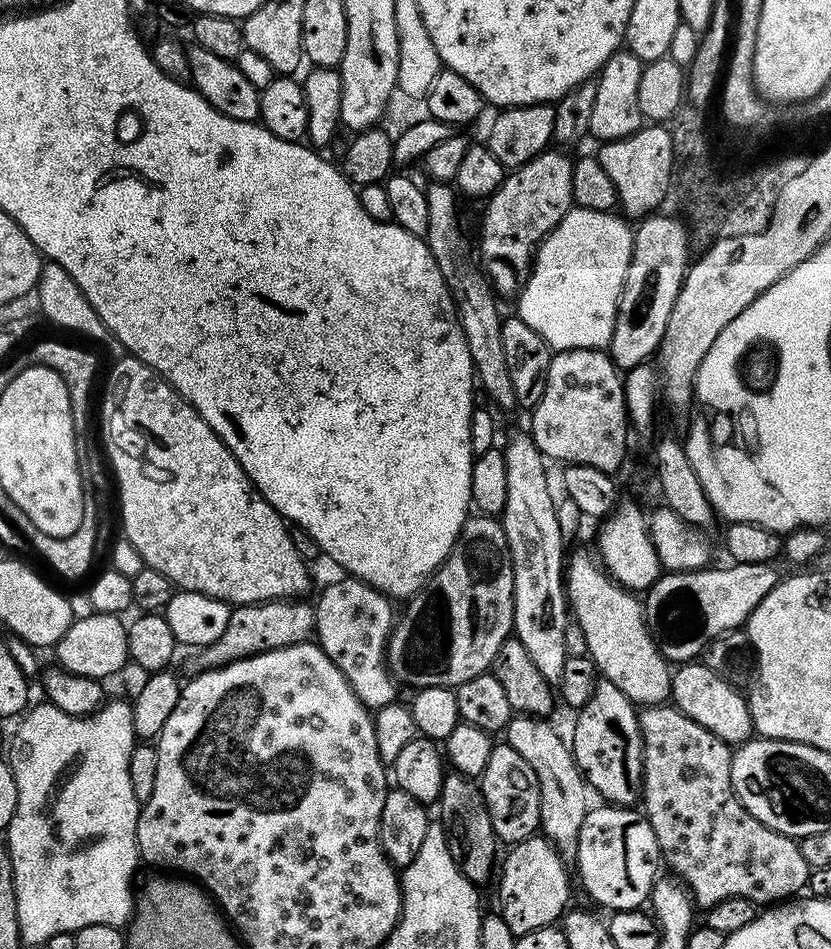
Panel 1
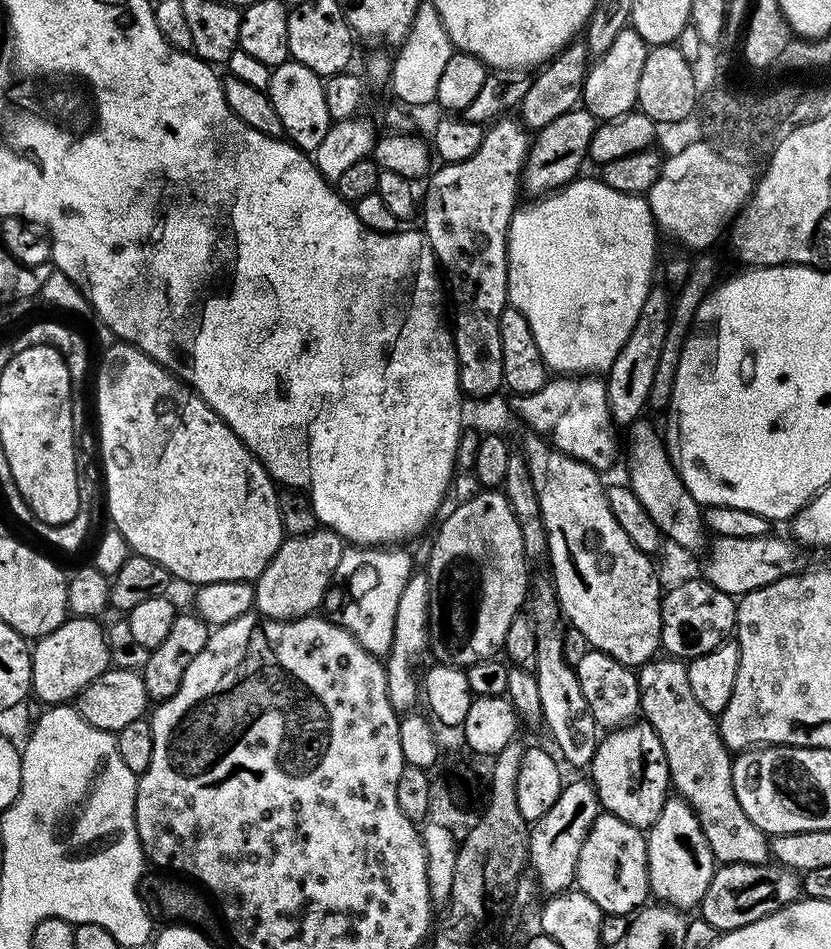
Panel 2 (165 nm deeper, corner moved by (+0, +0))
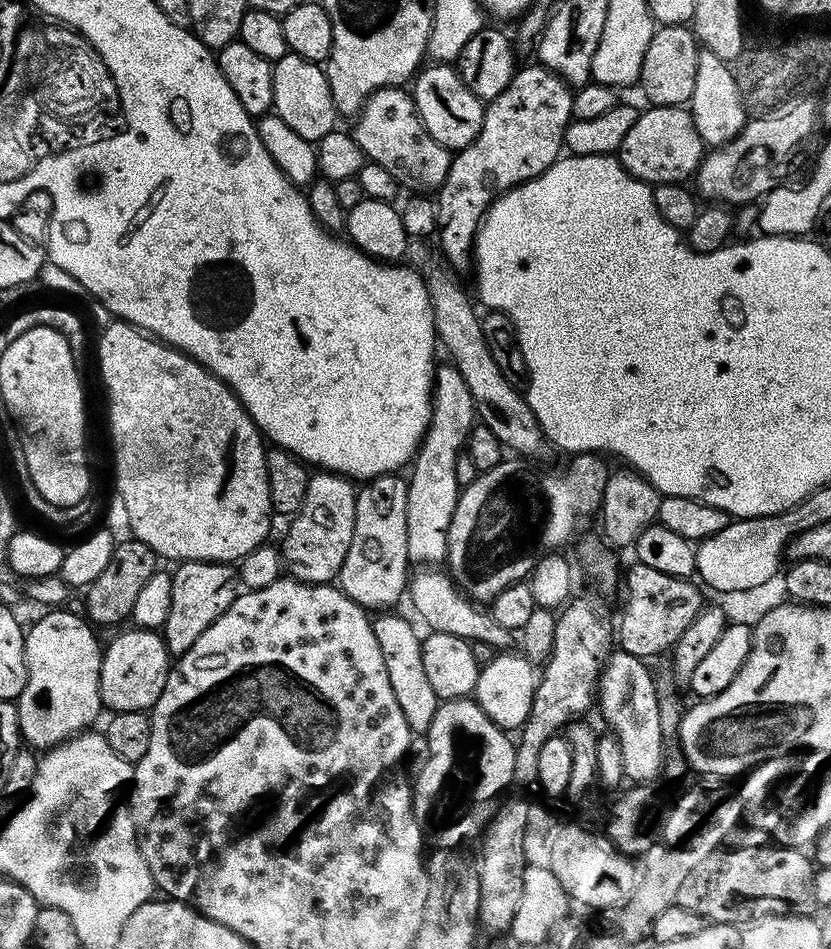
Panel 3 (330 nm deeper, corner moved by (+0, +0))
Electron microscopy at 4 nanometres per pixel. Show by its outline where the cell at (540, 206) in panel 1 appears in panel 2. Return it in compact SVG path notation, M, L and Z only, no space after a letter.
M573 110L567 116L558 118L558 122L550 122L546 130L542 130L538 135L531 137L531 144L524 152L524 174L522 177L522 188L525 193L529 192L529 197L539 198L557 188L564 187L571 180L577 179L581 175L580 167L590 160L590 142L594 142L594 134L598 125L595 120L585 116L583 111Z

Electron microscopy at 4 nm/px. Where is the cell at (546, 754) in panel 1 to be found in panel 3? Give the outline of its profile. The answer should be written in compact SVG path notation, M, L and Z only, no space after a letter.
M420 570L411 577L410 596L412 592L412 604L416 607L418 615L424 619L425 629L442 634L459 634L463 640L469 642L477 640L486 642L486 646L497 650L508 650L514 644L513 629L506 626L498 626L494 622L491 611L484 612L477 601L467 597L461 592L447 571L441 570Z

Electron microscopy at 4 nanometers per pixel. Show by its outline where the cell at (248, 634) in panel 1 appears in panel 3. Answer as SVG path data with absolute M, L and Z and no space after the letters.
M316 470L309 475L306 502L291 517L284 536L282 564L287 575L304 584L331 584L339 577L340 567L350 550L356 521L358 488L349 477Z

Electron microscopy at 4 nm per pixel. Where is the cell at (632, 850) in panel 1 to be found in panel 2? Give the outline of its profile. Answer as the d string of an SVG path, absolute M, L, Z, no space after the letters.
M602 812L582 844L576 877L579 891L598 903L605 915L628 916L635 913L650 896L645 833L614 815Z

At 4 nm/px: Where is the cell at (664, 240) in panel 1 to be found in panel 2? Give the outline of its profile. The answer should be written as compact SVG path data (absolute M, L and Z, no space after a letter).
M680 148L677 152L672 152L660 165L660 173L658 174L658 178L654 182L654 186L649 190L646 194L646 199L648 205L650 206L650 210L652 211L652 219L656 222L656 227L659 229L661 233L664 232L668 236L673 236L674 239L677 240L680 244L685 244L688 248L696 248L694 250L708 250L713 247L711 245L715 242L716 239L719 238L720 235L725 235L726 229L731 225L732 221L736 219L737 214L739 214L740 209L744 207L745 204L748 203L748 200L752 196L752 190L756 186L756 181L758 179L757 173L754 171L752 173L752 168L748 164L739 164L736 160L727 160L724 156L707 156L706 153L703 152L700 148Z

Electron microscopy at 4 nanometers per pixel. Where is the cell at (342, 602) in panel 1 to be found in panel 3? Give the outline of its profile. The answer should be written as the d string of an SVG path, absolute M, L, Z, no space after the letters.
M389 474L387 476L376 476L374 479L367 481L357 491L356 494L356 521L354 522L354 538L350 542L350 550L346 554L346 558L342 562L340 567L340 574L338 577L338 586L342 589L347 596L355 604L359 604L361 608L365 610L373 610L372 608L380 608L376 610L388 610L391 604L396 604L400 600L400 595L405 595L406 589L410 584L410 561L408 559L408 547L406 546L406 506L408 505L408 482L403 475L400 474Z

